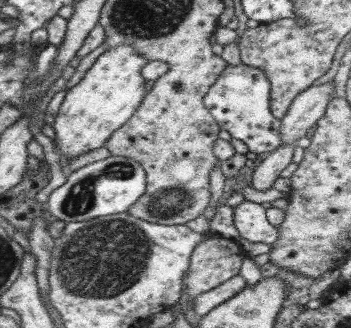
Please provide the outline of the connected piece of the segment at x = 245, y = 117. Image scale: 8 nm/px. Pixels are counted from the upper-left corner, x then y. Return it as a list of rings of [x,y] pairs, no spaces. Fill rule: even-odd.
[[[242,63],[235,67],[227,64],[226,70],[205,94],[204,104],[219,129],[227,131],[232,138],[245,142],[251,152],[268,154],[281,145],[282,120],[271,112],[270,83],[261,70]]]

